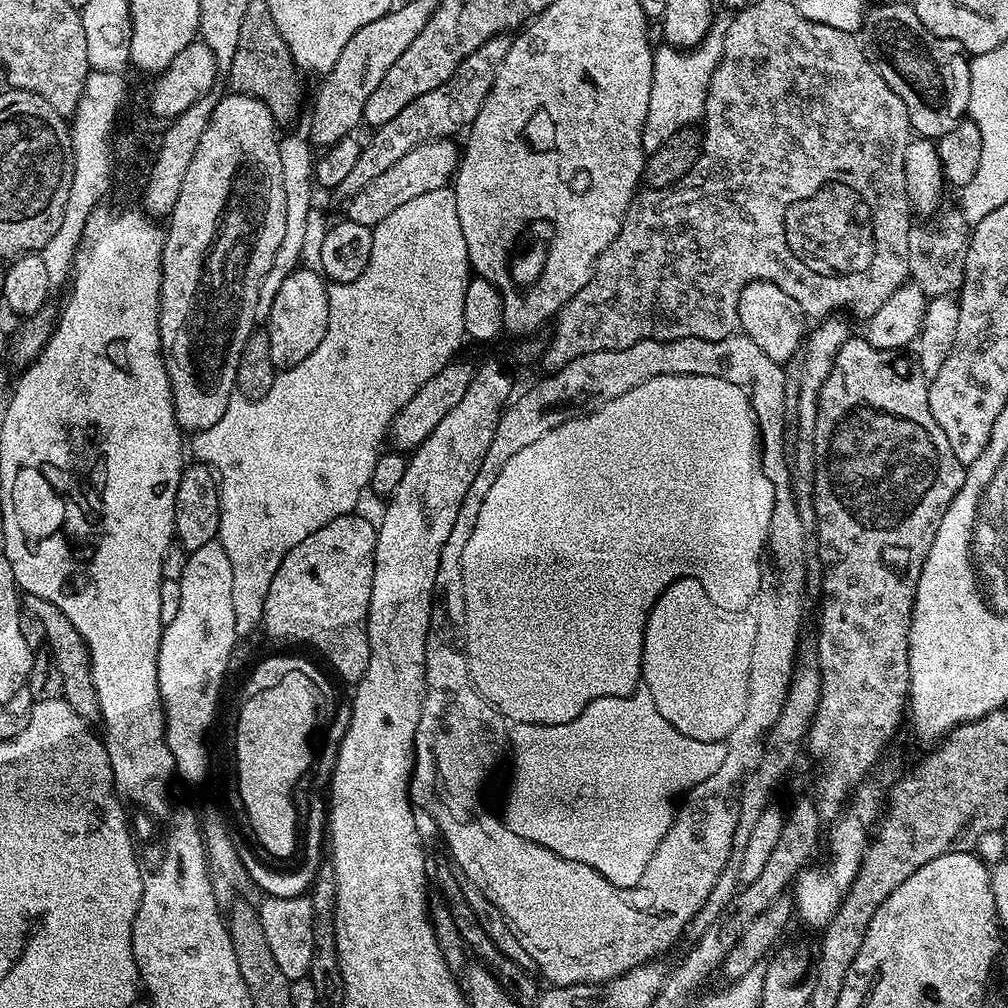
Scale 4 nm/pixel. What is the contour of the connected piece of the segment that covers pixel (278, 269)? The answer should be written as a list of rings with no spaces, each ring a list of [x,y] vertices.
[[[288,136],[279,139],[279,158],[282,163],[283,190],[286,193],[286,231],[285,237],[275,254],[274,262],[270,270],[267,271],[266,278],[259,288],[259,300],[256,307],[257,317],[267,317],[270,306],[273,305],[274,297],[278,294],[278,289],[282,286],[283,279],[287,274],[292,273],[299,264],[310,270],[321,273],[321,252],[322,245],[325,242],[325,236],[328,233],[330,224],[326,222],[325,216],[318,210],[310,210],[312,206],[312,188],[314,189],[314,150],[311,143],[303,136]]]

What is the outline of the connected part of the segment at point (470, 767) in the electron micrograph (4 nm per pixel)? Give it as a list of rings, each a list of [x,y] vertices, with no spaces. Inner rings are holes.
[[[737,334],[730,338],[721,340],[703,340],[702,338],[678,338],[677,340],[643,340],[634,346],[626,346],[626,350],[606,350],[598,354],[582,354],[582,358],[574,358],[564,369],[559,372],[550,372],[533,386],[529,392],[524,392],[520,397],[517,395],[512,403],[505,407],[500,413],[500,420],[496,424],[496,433],[494,442],[490,442],[490,450],[478,470],[478,478],[474,478],[474,486],[466,494],[462,506],[458,510],[458,518],[454,518],[454,530],[450,530],[450,538],[446,538],[446,546],[442,546],[442,558],[438,562],[438,578],[436,579],[436,590],[434,593],[434,603],[432,605],[432,626],[428,630],[428,641],[426,642],[426,682],[427,688],[424,690],[424,705],[422,714],[418,722],[416,731],[416,750],[414,753],[414,767],[412,769],[412,783],[410,785],[410,799],[417,809],[425,808],[432,815],[434,823],[440,827],[440,832],[444,835],[444,840],[448,843],[448,852],[452,855],[451,863],[462,873],[463,879],[467,883],[478,886],[498,910],[506,918],[506,922],[516,932],[518,942],[530,954],[533,965],[541,972],[547,983],[552,986],[561,984],[602,984],[605,980],[613,980],[616,976],[623,976],[632,968],[637,968],[639,964],[646,964],[657,959],[656,956],[663,948],[668,948],[675,942],[679,936],[685,935],[690,918],[700,909],[702,902],[706,902],[706,894],[710,894],[710,889],[714,887],[714,878],[722,874],[722,866],[726,866],[726,858],[730,858],[730,846],[733,841],[732,824],[735,823],[736,807],[733,807],[733,793],[735,793],[736,782],[744,772],[748,772],[758,756],[758,745],[763,728],[771,728],[772,724],[779,716],[782,710],[783,700],[786,698],[787,688],[792,677],[792,667],[796,664],[796,650],[802,639],[800,633],[800,623],[804,620],[804,600],[806,601],[806,573],[804,571],[804,554],[806,551],[806,533],[802,530],[802,518],[798,518],[798,506],[795,502],[795,496],[792,493],[792,465],[790,459],[786,456],[785,445],[782,439],[782,406],[786,398],[786,378],[784,369],[774,358],[759,348],[750,338],[743,334]],[[666,374],[682,374],[683,376],[709,376],[710,378],[722,378],[726,382],[734,382],[743,387],[748,393],[752,409],[756,415],[756,421],[760,427],[760,461],[762,470],[766,478],[774,486],[774,510],[770,514],[770,530],[768,531],[768,543],[766,545],[766,560],[772,563],[772,569],[765,571],[760,577],[760,593],[756,595],[754,601],[754,615],[756,618],[756,633],[754,634],[754,646],[750,654],[750,677],[751,684],[745,685],[744,690],[744,708],[740,713],[740,719],[736,720],[734,726],[724,732],[723,736],[715,736],[711,739],[705,739],[704,736],[691,736],[684,732],[672,720],[662,718],[658,714],[658,706],[654,706],[654,698],[650,698],[647,688],[641,686],[630,696],[624,696],[617,693],[614,695],[592,696],[587,699],[578,718],[574,718],[565,724],[531,724],[529,728],[521,729],[517,737],[517,753],[510,759],[512,770],[512,781],[508,784],[508,797],[504,800],[504,824],[496,816],[491,816],[484,809],[484,804],[480,801],[480,787],[488,780],[488,775],[496,768],[496,763],[501,763],[505,759],[500,753],[499,747],[502,743],[501,732],[498,727],[502,725],[503,719],[498,715],[495,708],[480,696],[480,691],[472,685],[472,679],[468,673],[468,654],[466,651],[465,636],[466,625],[464,615],[466,606],[464,605],[464,579],[462,578],[462,550],[466,550],[466,542],[470,539],[470,534],[474,534],[474,522],[478,522],[478,510],[482,510],[482,502],[489,492],[490,486],[494,486],[494,478],[518,454],[518,450],[523,450],[530,446],[530,442],[538,442],[542,434],[550,434],[554,426],[562,426],[562,422],[573,420],[575,416],[584,416],[587,412],[592,412],[595,408],[601,408],[606,402],[626,394],[626,390],[634,390],[642,382],[646,382],[655,376],[665,376]],[[712,794],[726,794],[724,800],[716,800]],[[516,832],[548,832],[548,848],[544,844],[539,844],[536,840],[527,840],[524,836],[519,836]],[[604,876],[616,876],[616,884],[611,884]]]

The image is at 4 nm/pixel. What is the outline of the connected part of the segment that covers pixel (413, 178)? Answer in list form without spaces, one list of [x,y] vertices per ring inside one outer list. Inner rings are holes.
[[[432,139],[418,146],[414,146],[408,154],[403,155],[390,170],[385,170],[378,178],[351,200],[347,201],[347,219],[354,222],[362,222],[362,226],[375,228],[386,214],[398,210],[410,198],[418,198],[421,194],[430,194],[430,190],[449,187],[450,181],[456,175],[456,165],[460,163],[462,155],[455,139]]]

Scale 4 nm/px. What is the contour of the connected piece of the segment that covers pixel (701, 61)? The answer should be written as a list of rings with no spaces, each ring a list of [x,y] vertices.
[[[718,18],[713,21],[706,38],[694,49],[678,49],[664,44],[653,53],[650,103],[642,134],[645,153],[653,152],[670,135],[697,123],[703,117],[709,84],[724,53],[727,29],[728,20]]]

